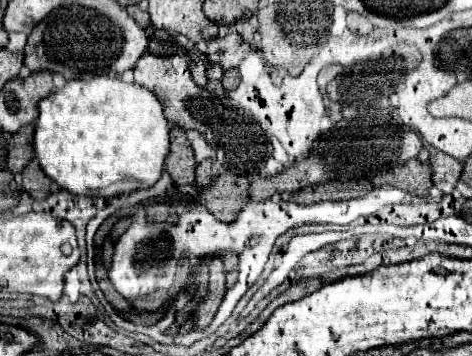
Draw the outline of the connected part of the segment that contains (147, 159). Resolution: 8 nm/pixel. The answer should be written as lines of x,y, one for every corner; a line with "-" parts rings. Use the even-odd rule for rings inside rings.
95,75
89,79
71,79
61,91
39,103
33,147
41,169
61,189
75,195
111,199
137,189
149,189
159,181
165,169
165,157
169,155
169,131
171,127
161,103
151,91
137,87
137,83
125,83
115,75

